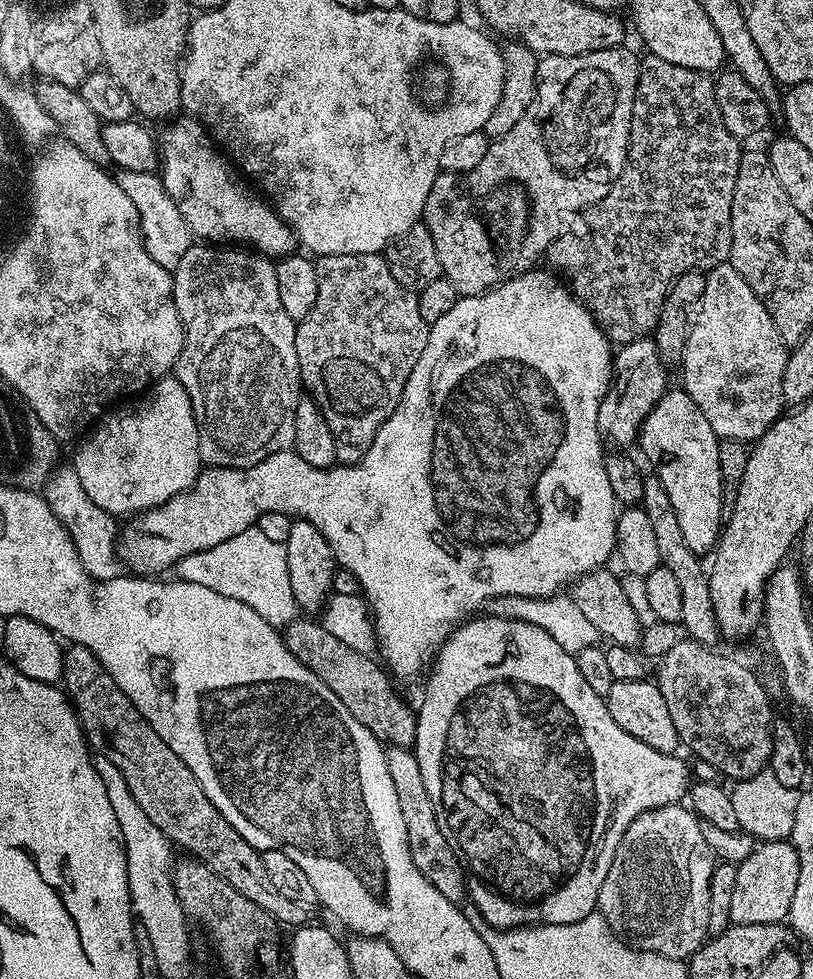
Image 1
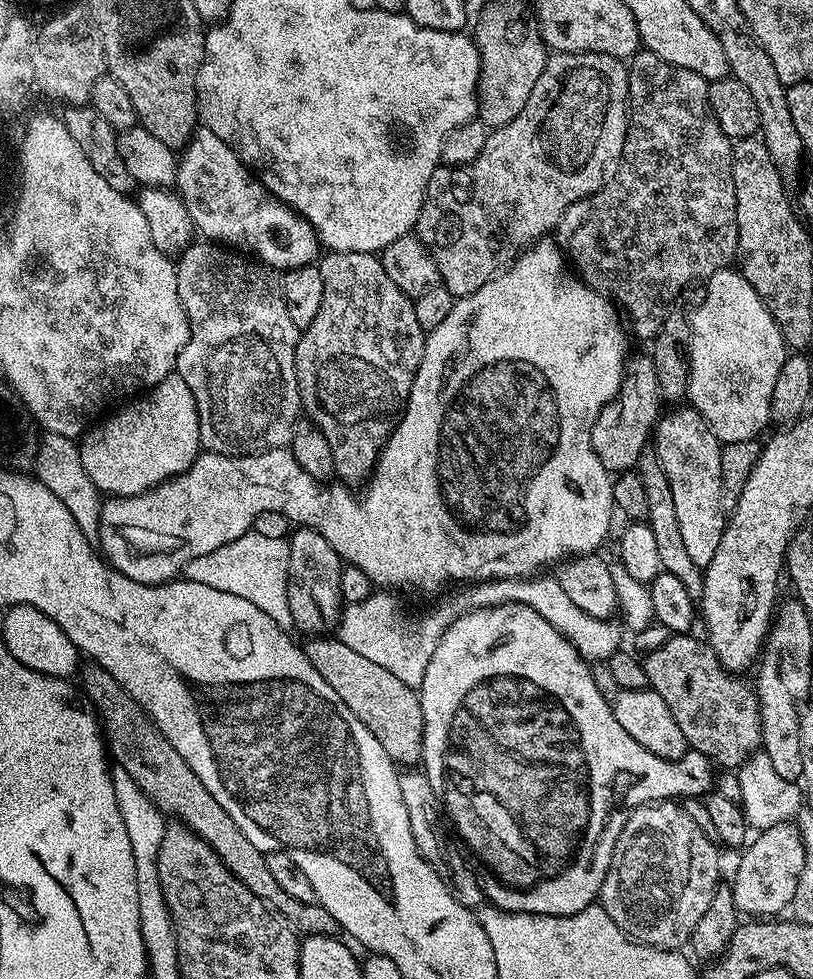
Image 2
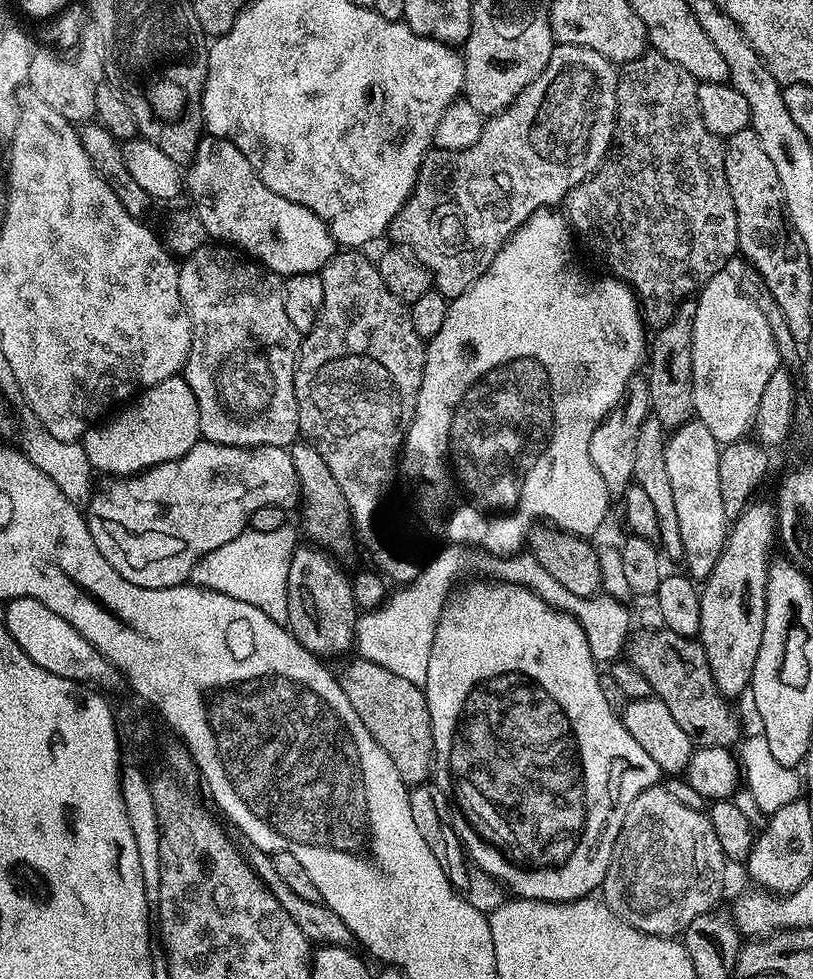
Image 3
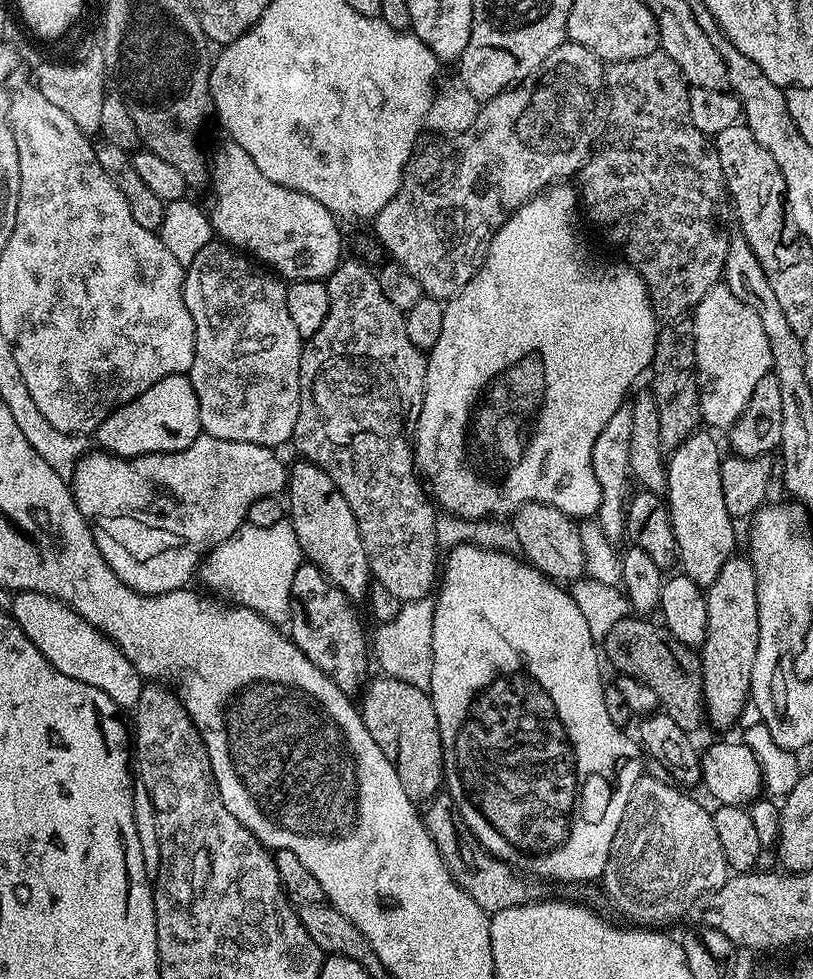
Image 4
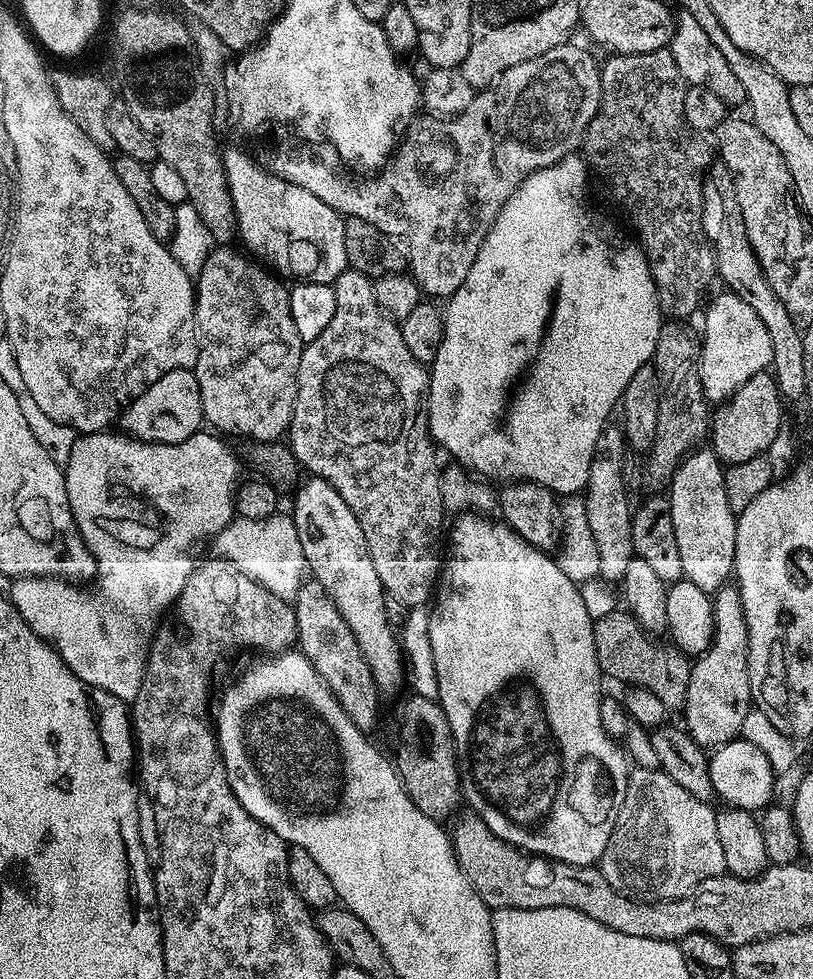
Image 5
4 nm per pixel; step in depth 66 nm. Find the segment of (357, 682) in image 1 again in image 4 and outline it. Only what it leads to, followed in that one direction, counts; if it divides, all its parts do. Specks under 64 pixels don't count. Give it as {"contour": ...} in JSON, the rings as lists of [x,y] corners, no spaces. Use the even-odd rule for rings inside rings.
{"contour":[[[390,675],[378,676],[377,680],[369,679],[362,689],[358,700],[360,717],[366,730],[370,730],[370,738],[378,742],[378,750],[398,770],[402,790],[413,802],[427,802],[441,791],[444,783],[444,747],[434,702],[427,691]]]}

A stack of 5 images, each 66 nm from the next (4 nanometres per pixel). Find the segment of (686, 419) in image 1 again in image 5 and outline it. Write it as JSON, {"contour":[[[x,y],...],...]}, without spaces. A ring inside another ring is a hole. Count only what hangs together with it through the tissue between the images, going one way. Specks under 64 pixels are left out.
{"contour":[[[701,446],[689,452],[676,467],[666,492],[672,507],[674,535],[678,537],[684,579],[709,594],[715,594],[733,579],[736,566],[737,515],[727,502],[725,469],[711,447]]]}

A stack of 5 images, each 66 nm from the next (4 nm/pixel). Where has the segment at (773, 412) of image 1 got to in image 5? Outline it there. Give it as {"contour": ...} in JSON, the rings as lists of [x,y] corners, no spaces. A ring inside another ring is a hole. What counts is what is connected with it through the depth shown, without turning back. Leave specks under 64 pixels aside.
{"contour":[[[727,290],[721,291],[721,296],[716,296],[712,301],[707,301],[704,312],[704,336],[702,332],[702,343],[700,345],[700,381],[702,382],[702,390],[704,391],[704,399],[709,402],[723,402],[731,398],[736,391],[742,386],[744,382],[754,378],[754,374],[771,369],[772,366],[772,351],[770,350],[770,334],[766,334],[766,326],[762,326],[762,318],[758,318],[758,314],[754,314],[754,310],[750,310],[750,306],[746,306],[746,302],[742,302],[742,298],[738,298]]]}

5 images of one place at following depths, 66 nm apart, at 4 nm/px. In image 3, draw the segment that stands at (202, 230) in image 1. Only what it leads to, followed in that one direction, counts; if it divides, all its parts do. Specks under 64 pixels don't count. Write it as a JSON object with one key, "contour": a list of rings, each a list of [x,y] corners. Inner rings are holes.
{"contour":[[[211,134],[201,136],[198,150],[186,168],[186,196],[192,199],[191,211],[196,213],[196,217],[200,219],[213,241],[223,242],[247,254],[253,261],[263,264],[265,268],[285,278],[294,274],[319,272],[337,251],[338,245],[332,239],[330,230],[324,225],[322,218],[318,218],[314,210],[306,210],[306,206],[290,202],[290,198],[282,198],[282,194],[274,194],[274,190],[266,187],[262,178],[254,174],[242,150],[238,150],[238,146],[234,146],[228,140],[218,140]]]}

